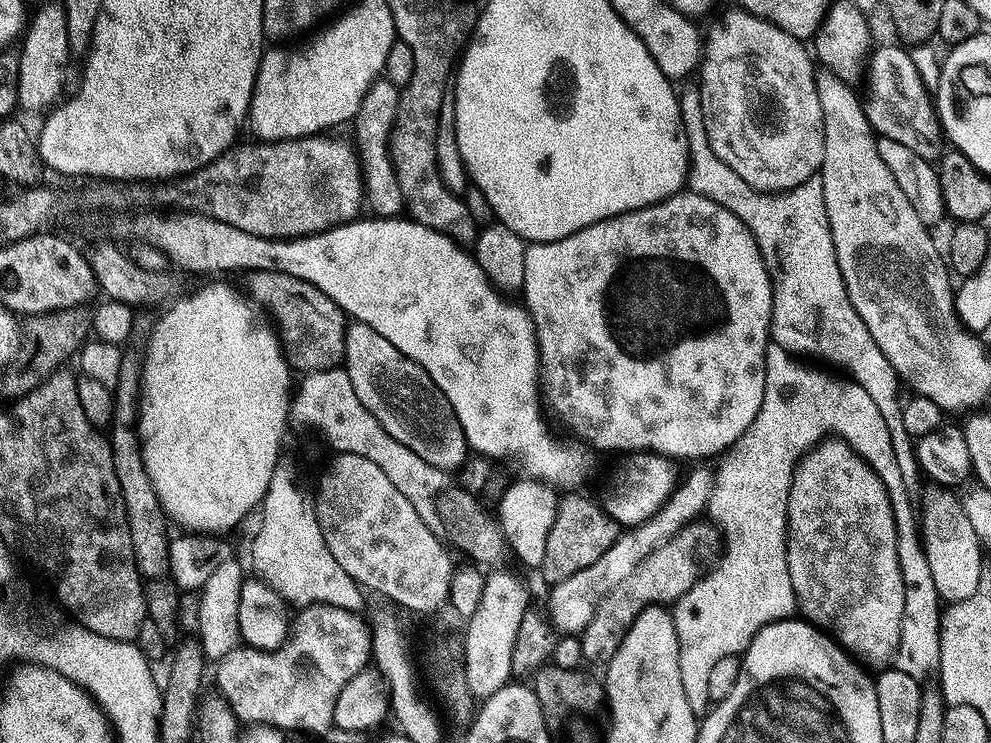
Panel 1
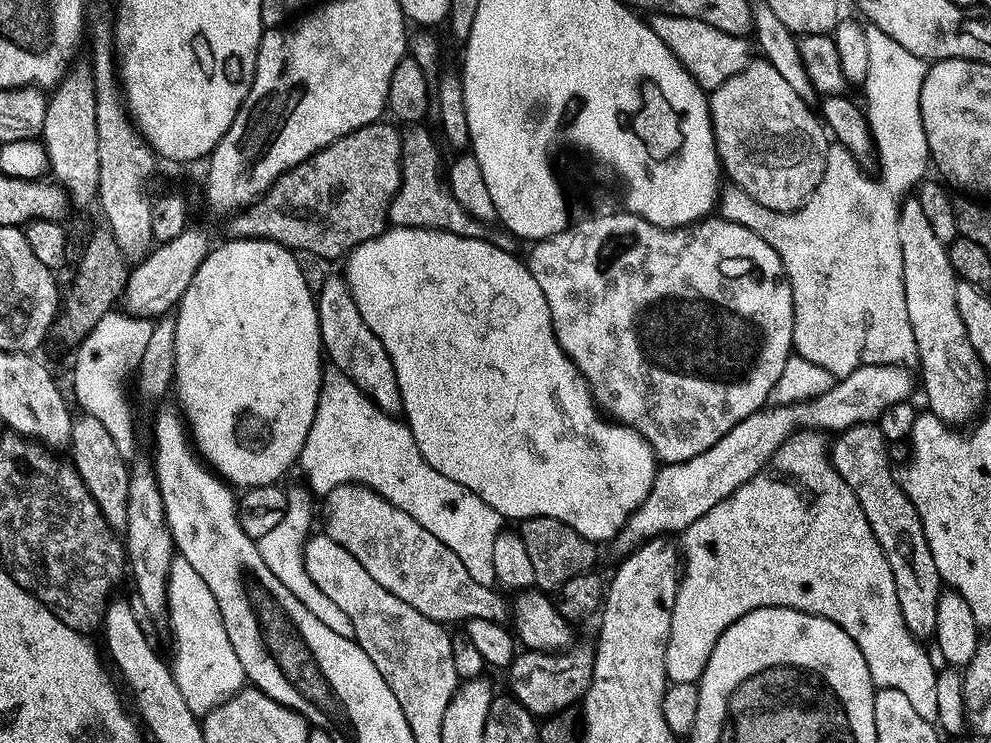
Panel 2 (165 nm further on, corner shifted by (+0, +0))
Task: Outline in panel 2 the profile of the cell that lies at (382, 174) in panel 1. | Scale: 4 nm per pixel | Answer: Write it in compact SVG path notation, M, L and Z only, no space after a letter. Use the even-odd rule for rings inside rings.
M409 123L400 132L400 191L388 207L388 219L397 228L437 228L459 236L481 235L482 228L452 196L442 179L440 152L423 123Z

